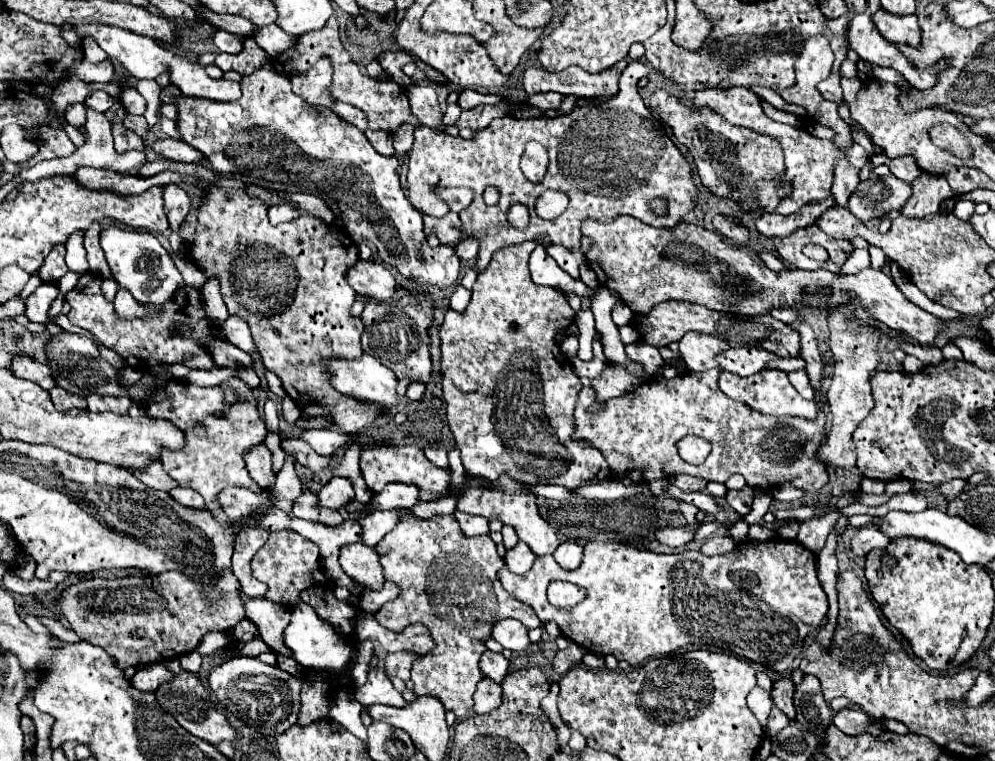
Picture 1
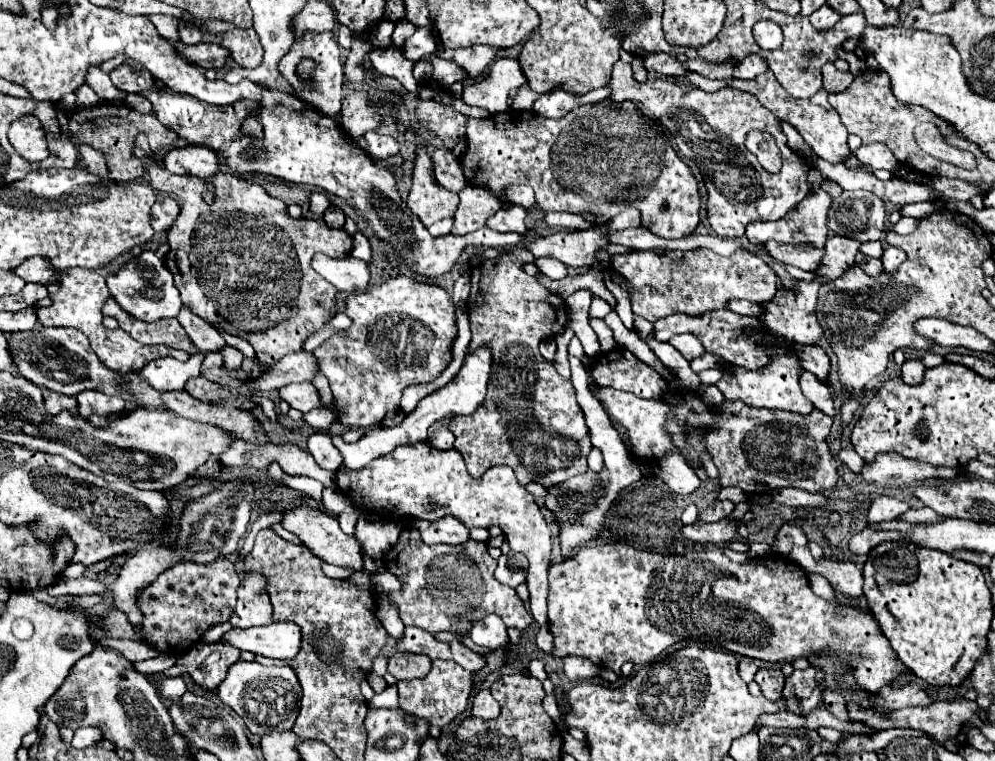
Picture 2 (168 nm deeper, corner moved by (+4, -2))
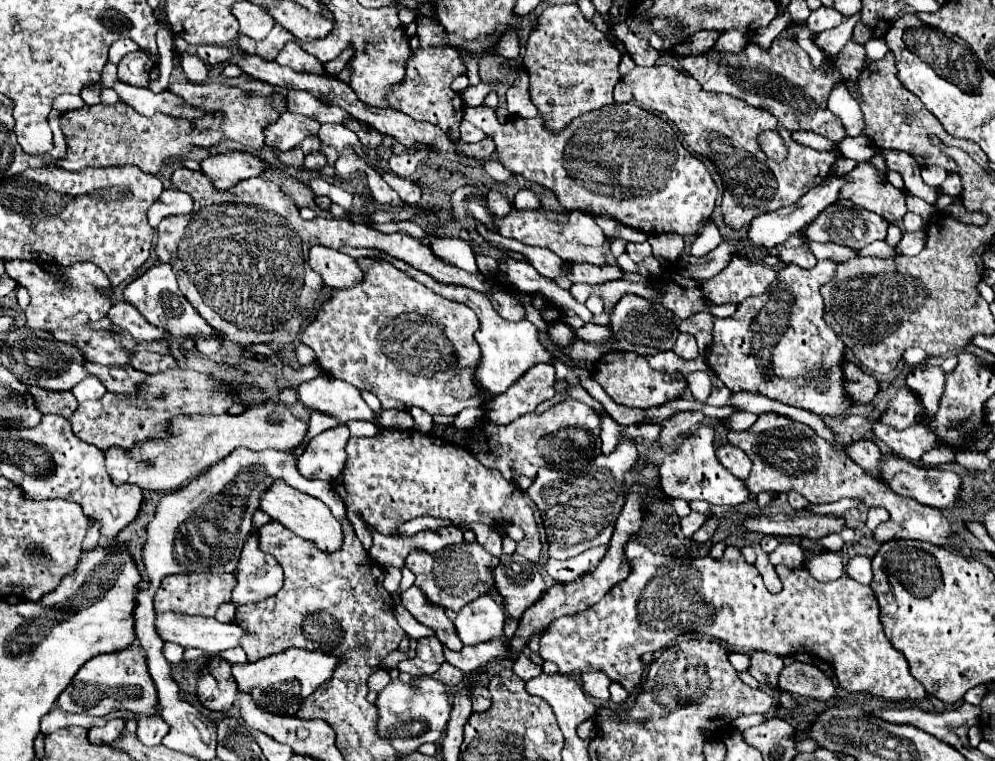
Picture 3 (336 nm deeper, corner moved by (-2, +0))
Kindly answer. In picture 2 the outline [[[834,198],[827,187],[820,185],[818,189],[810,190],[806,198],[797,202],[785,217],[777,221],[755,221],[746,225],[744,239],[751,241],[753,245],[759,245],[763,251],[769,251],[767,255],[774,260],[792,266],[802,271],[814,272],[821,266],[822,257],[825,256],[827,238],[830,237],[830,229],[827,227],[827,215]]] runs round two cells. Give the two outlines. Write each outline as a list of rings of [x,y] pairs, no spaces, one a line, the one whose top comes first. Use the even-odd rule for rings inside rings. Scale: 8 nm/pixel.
[[[820,185],[818,189],[810,190],[806,198],[797,202],[794,209],[791,209],[785,217],[777,221],[755,221],[746,225],[744,239],[751,241],[753,245],[759,245],[759,248],[765,246],[770,240],[790,244],[803,245],[811,244],[814,248],[824,248],[827,238],[830,237],[830,229],[827,227],[827,215],[834,198],[827,187]]]
[[[770,240],[762,249],[769,251],[767,255],[770,258],[784,263],[785,266],[796,267],[806,272],[814,272],[818,269],[822,257],[825,256],[825,247],[814,248],[811,244],[790,245]]]

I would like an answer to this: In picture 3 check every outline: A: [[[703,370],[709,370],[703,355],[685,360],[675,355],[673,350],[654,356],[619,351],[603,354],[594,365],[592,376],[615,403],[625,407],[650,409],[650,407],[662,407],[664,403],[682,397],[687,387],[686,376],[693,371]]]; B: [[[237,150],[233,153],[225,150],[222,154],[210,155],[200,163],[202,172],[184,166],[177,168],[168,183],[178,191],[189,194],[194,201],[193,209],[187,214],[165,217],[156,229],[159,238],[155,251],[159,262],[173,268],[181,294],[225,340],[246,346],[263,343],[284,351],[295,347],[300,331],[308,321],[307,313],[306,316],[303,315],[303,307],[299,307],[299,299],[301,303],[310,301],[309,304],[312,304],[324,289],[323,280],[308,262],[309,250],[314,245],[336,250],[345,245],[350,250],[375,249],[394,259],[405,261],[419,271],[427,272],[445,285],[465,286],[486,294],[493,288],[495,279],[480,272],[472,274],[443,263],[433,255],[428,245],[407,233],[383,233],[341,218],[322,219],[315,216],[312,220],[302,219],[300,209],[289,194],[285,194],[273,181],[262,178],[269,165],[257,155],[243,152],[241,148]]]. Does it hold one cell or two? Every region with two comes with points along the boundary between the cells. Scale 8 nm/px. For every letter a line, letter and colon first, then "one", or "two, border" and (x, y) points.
A: two, border (646, 356), (646, 360), (652, 367), (670, 372), (679, 371), (685, 376)
B: two, border (201, 172), (221, 190), (226, 190), (244, 178), (261, 176)

